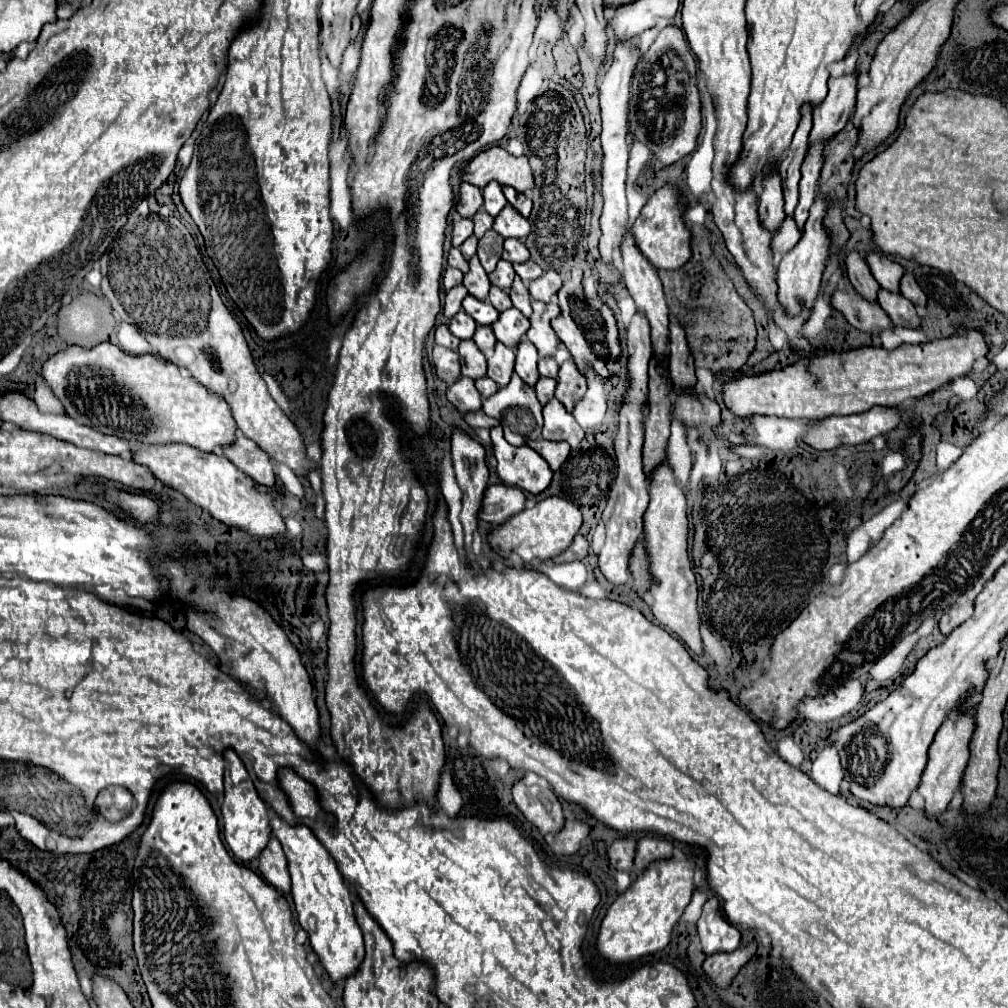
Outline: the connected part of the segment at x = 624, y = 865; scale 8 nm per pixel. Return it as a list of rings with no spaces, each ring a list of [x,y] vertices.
[[[622,838],[616,840],[610,848],[608,848],[608,856],[610,856],[610,863],[616,866],[618,870],[624,872],[634,872],[634,852],[636,852],[636,842],[632,838]]]

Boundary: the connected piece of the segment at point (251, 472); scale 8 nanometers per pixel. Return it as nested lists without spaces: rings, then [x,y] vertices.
[[[238,438],[234,442],[234,446],[226,446],[224,456],[238,470],[248,474],[256,482],[260,482],[264,486],[274,486],[276,484],[276,476],[274,476],[270,464],[268,464],[268,454],[264,454],[264,450],[260,450],[248,438]]]

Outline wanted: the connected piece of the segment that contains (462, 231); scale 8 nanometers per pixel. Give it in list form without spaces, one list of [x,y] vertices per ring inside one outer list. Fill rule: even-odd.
[[[460,218],[452,226],[452,244],[458,248],[468,236],[472,236],[472,220],[470,218]]]

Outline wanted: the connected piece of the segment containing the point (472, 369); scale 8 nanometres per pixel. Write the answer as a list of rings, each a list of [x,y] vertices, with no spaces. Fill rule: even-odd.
[[[462,340],[458,354],[460,354],[464,376],[468,376],[472,380],[486,376],[486,356],[476,348],[476,344],[472,340]]]

